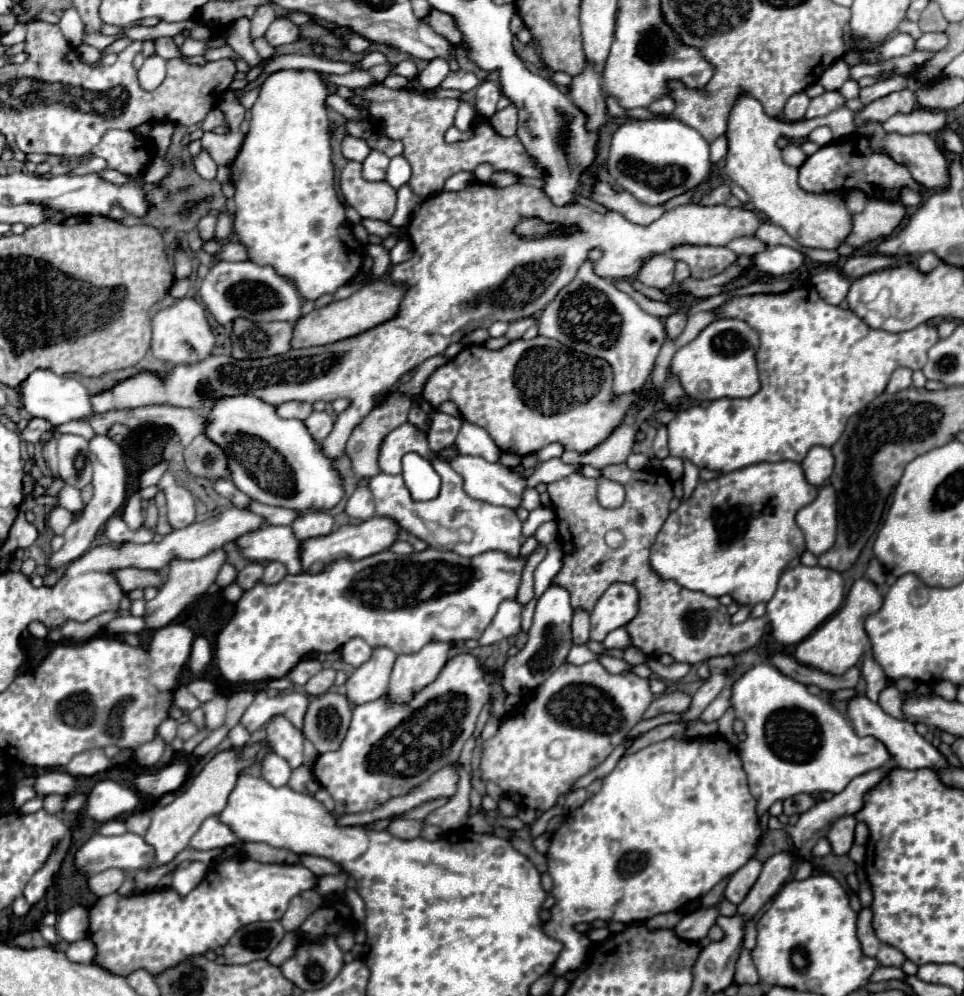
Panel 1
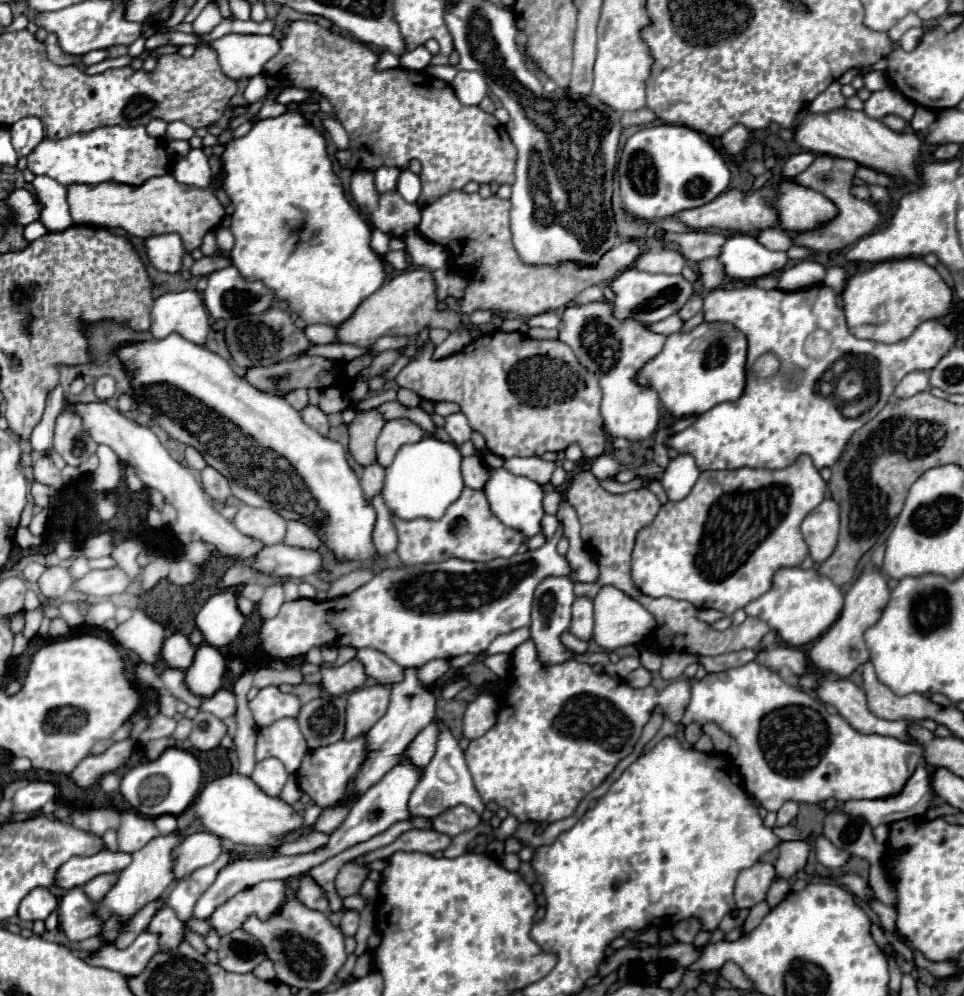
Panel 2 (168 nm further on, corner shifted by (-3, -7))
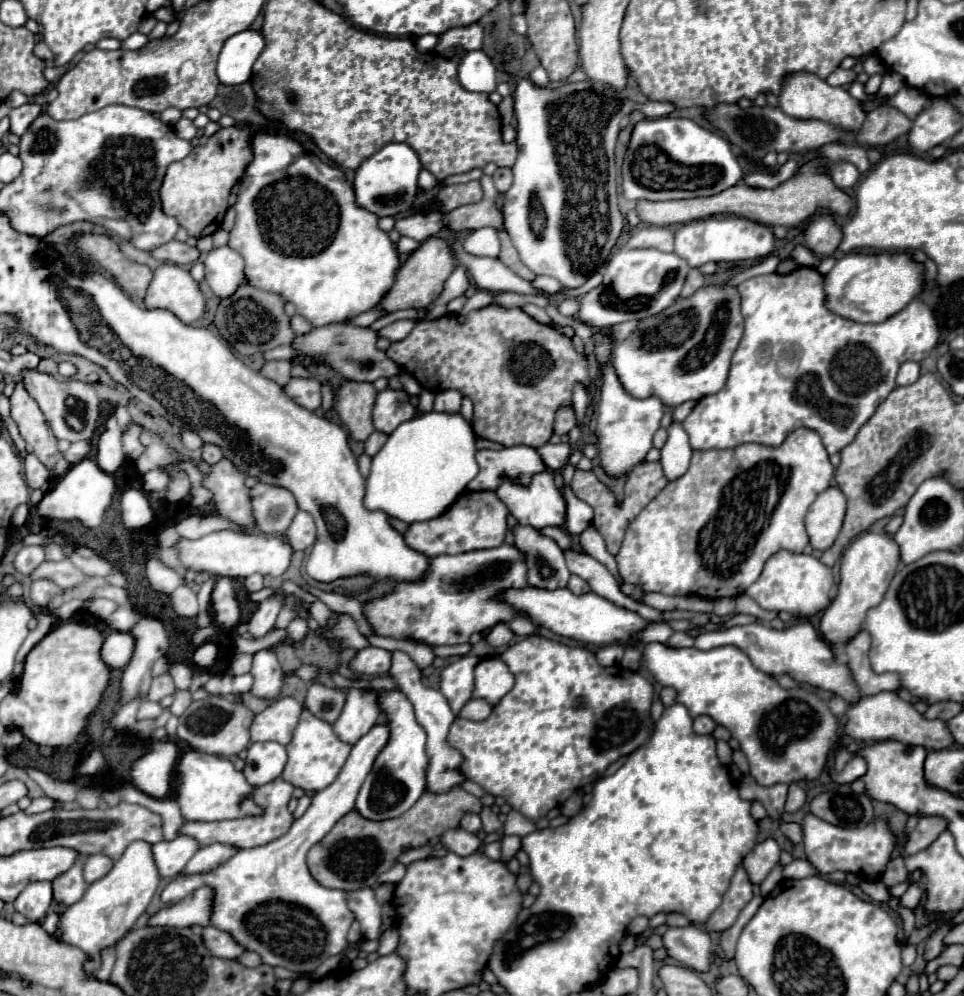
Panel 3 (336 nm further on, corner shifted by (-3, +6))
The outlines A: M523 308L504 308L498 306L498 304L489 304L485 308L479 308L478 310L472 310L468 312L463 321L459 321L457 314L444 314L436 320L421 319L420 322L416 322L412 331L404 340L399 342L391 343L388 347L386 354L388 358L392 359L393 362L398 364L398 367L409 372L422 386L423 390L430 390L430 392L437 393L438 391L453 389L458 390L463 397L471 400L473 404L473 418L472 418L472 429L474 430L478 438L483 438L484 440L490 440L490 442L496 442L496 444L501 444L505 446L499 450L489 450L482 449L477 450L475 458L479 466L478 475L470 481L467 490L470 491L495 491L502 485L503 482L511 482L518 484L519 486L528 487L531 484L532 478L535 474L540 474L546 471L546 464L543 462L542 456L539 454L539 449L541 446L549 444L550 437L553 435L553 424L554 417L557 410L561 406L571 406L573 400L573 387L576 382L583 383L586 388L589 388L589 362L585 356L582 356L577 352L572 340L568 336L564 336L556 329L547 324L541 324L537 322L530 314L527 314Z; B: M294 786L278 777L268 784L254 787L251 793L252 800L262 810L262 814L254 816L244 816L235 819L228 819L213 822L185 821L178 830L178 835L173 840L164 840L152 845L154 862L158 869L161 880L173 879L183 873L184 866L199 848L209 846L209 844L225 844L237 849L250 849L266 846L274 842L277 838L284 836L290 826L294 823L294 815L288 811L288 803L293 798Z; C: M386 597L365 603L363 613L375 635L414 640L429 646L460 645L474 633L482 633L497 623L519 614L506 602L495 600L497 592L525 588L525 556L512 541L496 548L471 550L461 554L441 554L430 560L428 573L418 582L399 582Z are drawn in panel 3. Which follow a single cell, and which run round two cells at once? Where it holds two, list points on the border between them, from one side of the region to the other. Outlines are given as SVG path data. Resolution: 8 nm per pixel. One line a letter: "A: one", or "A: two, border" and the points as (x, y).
A: two, border (505, 447), (525, 443), (538, 449)
B: two, border (178, 835), (183, 834), (191, 837), (199, 847)
C: one

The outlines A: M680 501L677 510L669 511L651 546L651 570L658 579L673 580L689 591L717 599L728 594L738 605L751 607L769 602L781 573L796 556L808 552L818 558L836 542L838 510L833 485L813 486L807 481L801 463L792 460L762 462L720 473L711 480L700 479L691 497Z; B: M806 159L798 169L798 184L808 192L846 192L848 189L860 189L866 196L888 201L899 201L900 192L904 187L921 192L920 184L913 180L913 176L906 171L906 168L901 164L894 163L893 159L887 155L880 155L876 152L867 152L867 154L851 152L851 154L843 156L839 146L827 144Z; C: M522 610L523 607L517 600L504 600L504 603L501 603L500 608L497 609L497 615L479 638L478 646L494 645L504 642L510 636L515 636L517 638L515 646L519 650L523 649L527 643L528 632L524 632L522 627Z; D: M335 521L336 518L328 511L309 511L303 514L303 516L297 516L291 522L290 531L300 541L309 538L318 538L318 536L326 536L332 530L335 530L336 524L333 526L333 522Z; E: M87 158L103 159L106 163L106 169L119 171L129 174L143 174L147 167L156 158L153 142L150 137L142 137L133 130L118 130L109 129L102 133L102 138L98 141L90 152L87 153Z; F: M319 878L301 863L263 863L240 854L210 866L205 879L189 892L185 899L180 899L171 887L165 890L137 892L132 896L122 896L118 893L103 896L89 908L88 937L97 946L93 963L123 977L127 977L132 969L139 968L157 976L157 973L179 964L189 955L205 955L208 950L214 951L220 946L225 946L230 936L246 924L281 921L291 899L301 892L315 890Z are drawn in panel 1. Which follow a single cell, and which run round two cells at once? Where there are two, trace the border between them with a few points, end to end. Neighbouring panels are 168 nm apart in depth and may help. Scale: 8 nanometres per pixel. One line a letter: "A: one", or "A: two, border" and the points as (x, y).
A: two, border (818, 487), (814, 498), (795, 515), (795, 522), (802, 531), (807, 551)
B: one
C: one
D: one
E: one
F: one

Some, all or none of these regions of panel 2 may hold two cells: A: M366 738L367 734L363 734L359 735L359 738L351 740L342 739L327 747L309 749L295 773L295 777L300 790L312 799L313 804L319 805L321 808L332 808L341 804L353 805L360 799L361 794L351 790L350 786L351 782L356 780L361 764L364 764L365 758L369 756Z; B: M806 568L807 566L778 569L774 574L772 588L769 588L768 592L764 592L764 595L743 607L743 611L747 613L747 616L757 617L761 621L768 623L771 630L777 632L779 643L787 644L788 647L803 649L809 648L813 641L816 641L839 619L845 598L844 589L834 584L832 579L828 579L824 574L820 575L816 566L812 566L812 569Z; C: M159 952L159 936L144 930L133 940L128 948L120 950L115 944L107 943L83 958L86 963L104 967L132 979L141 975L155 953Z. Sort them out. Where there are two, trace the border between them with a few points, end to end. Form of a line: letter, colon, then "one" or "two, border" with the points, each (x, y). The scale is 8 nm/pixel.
A: one
B: one
C: one

